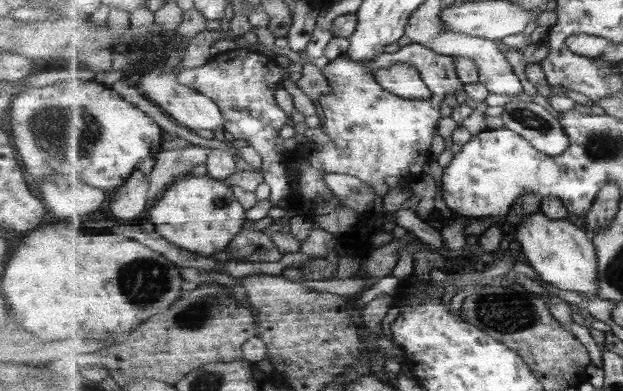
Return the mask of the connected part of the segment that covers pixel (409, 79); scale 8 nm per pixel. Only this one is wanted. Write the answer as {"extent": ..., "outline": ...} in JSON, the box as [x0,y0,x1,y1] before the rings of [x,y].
{"extent":[373,63,432,99],"outline":[[[399,63],[391,68],[373,70],[373,77],[379,85],[405,99],[431,99],[432,92],[419,74],[419,69],[411,63]]]}

